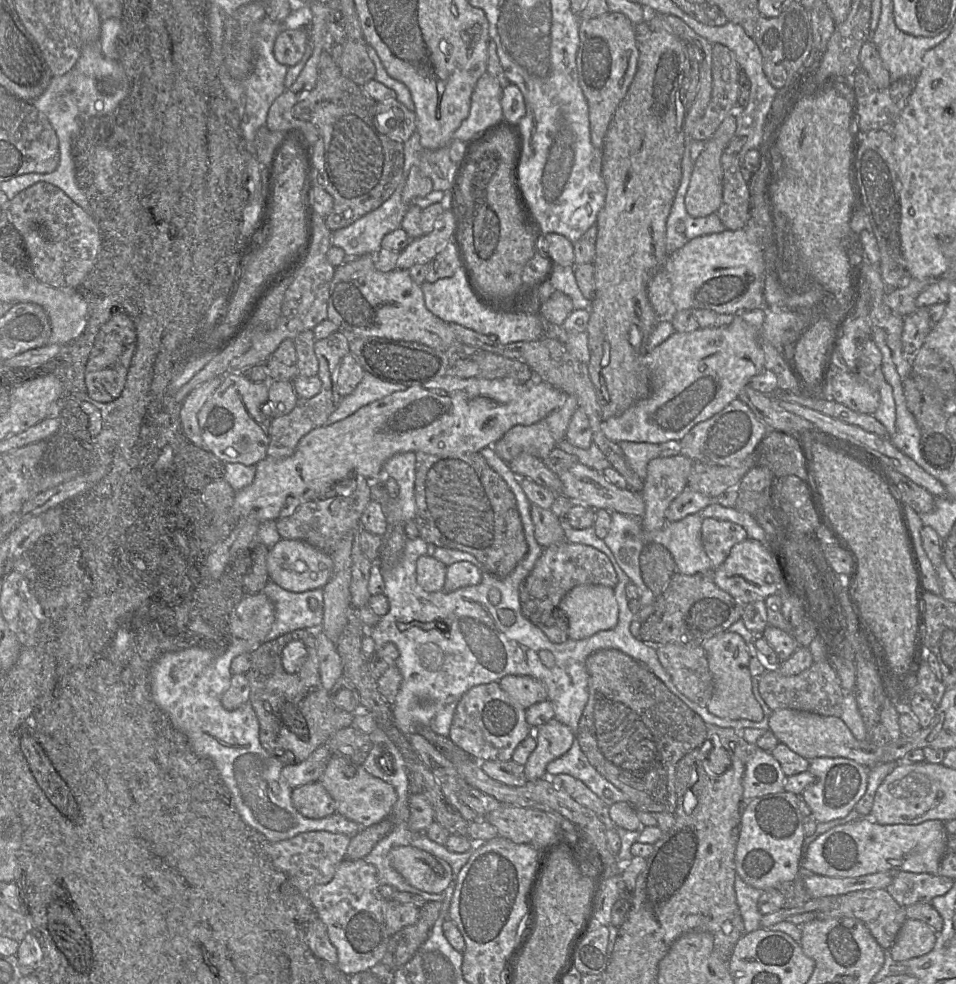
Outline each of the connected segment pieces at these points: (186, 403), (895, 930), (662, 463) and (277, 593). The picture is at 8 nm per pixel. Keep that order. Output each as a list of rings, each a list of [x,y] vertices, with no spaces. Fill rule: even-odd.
[[[216,377],[201,384],[181,404],[179,414],[181,431],[192,444],[198,447],[204,447],[198,413],[209,397],[221,385],[222,380],[222,377]]]
[[[885,889],[854,891],[842,896],[835,896],[833,909],[820,914],[820,919],[851,917],[862,921],[878,944],[889,951],[894,944],[906,917],[905,908],[899,905]]]
[[[680,454],[649,461],[640,492],[645,503],[645,513],[640,519],[644,532],[661,530],[667,524],[666,511],[672,501],[687,488],[693,462]]]
[[[271,580],[262,592],[275,606],[275,621],[265,638],[272,641],[296,630],[320,630],[324,618],[324,593],[322,588],[294,593],[279,587]],[[309,599],[318,601],[318,609],[309,608]]]

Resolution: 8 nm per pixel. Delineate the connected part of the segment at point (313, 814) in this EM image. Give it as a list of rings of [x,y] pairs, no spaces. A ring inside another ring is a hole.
[[[320,781],[299,786],[292,791],[292,803],[306,818],[320,819],[336,813],[336,804]]]

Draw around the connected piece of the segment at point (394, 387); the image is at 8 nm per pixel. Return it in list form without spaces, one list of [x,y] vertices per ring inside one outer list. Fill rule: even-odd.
[[[364,371],[362,381],[354,392],[341,399],[338,408],[329,416],[326,425],[332,425],[354,414],[360,408],[387,397],[395,392],[404,391],[408,387],[391,383]]]

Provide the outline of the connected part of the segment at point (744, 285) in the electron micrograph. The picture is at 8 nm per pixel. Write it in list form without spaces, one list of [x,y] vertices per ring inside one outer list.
[[[746,228],[727,230],[720,233],[699,236],[668,255],[663,267],[647,286],[648,299],[659,319],[671,320],[678,311],[685,309],[708,309],[719,314],[740,314],[764,305],[765,260],[773,273],[768,256],[764,257],[759,246],[759,234],[748,233]]]

